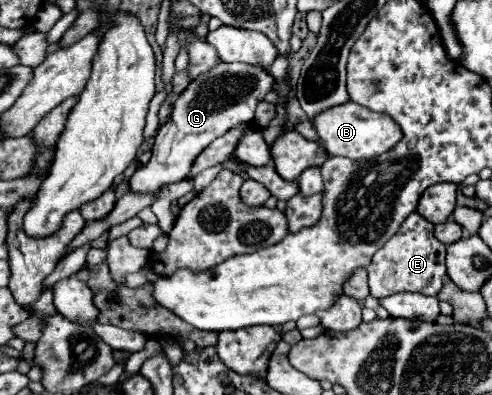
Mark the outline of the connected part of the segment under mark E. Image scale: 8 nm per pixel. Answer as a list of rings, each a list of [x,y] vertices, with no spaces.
[[[412,213],[398,229],[398,233],[372,257],[372,263],[366,267],[370,275],[370,295],[380,301],[394,293],[424,293],[424,295],[438,295],[444,283],[448,281],[447,268],[445,265],[446,245],[436,239],[434,225],[422,219],[418,213]]]

